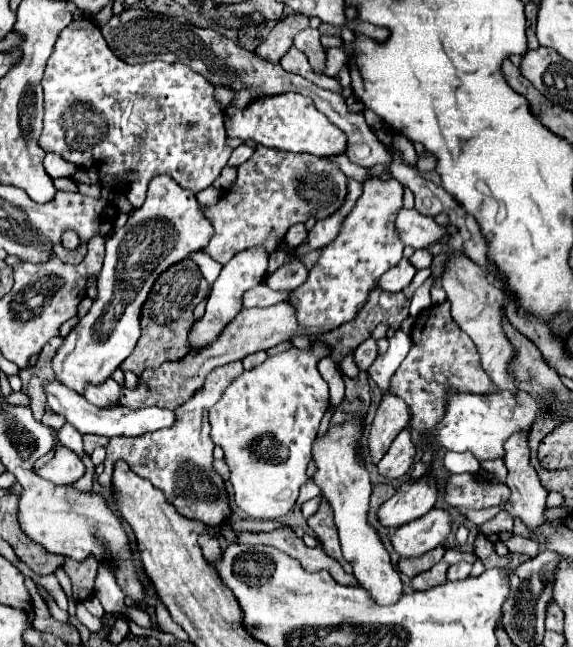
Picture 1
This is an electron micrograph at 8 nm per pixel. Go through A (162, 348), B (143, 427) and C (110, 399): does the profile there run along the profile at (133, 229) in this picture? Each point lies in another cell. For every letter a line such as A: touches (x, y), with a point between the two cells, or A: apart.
A: touches (143, 303)
B: touches (69, 387)
C: touches (95, 385)

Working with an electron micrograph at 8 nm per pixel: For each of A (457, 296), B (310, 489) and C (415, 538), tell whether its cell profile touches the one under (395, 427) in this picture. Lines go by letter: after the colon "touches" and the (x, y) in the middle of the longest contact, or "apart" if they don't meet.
A: apart
B: apart
C: apart

